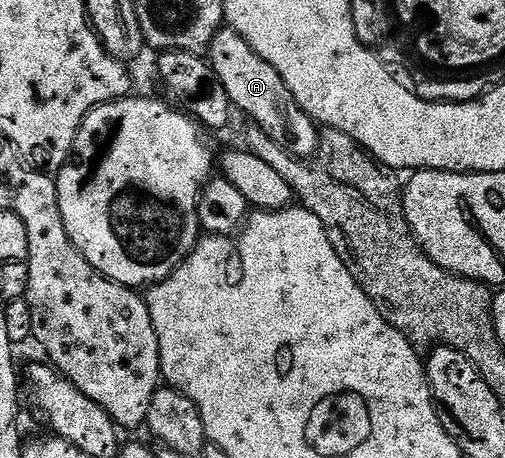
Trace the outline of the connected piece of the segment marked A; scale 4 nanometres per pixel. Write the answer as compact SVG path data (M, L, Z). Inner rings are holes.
M223 27L218 30L212 44L209 46L206 56L212 62L218 79L222 79L222 87L226 87L226 95L230 95L233 106L240 109L252 120L251 124L260 129L278 147L285 149L297 159L312 159L317 156L321 130L310 115L298 107L294 95L290 95L290 87L282 83L282 75L242 39L242 35L233 29Z

